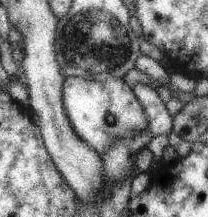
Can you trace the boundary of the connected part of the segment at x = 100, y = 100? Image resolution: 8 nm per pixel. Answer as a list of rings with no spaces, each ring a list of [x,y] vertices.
[[[69,76],[62,82],[62,105],[73,132],[98,155],[116,139],[128,133],[141,133],[147,129],[147,115],[131,92],[130,85],[121,79],[86,79]]]

